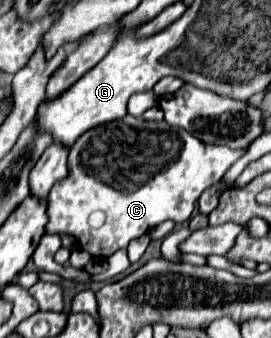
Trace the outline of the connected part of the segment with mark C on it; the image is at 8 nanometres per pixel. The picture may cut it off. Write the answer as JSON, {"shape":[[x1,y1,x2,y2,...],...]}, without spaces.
{"shape":[[127,114,119,120,97,126,95,130,89,130,77,138,77,142,71,146,67,162,69,174,61,180,61,184,55,182,47,196,47,232,73,234,79,248,89,252,93,260,105,260,165,220,183,224,191,216,201,192,219,182,243,152,245,150,231,150,227,146,199,142,187,130,173,128,165,120,147,122]]}

